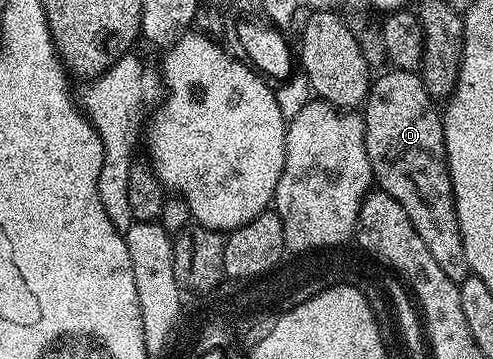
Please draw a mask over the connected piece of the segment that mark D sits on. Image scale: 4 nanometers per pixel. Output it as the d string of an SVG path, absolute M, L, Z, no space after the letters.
M388 69L388 74L383 74L374 79L371 91L367 93L367 100L361 107L363 131L365 132L365 152L369 156L371 176L374 185L383 190L401 208L405 208L405 216L409 216L409 224L417 228L417 236L425 248L433 256L434 262L440 266L441 272L449 276L456 284L472 277L469 260L465 260L465 246L461 244L463 230L457 224L457 208L453 196L454 184L447 171L447 149L443 135L443 116L436 99L425 88L422 77L414 70Z

